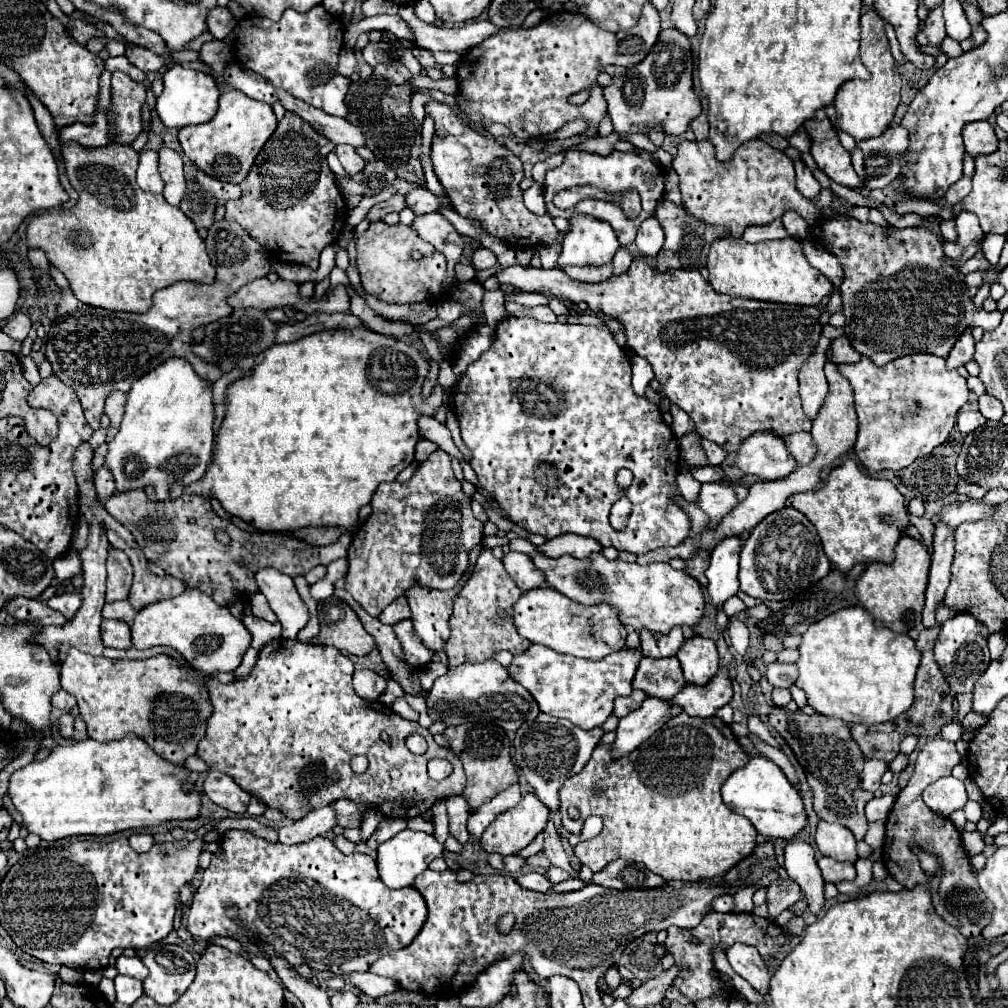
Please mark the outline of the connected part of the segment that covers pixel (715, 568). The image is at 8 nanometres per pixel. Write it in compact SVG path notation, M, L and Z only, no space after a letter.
M729 535L723 541L715 545L711 551L711 565L705 571L709 579L709 597L711 605L721 607L729 597L733 597L739 591L739 553L741 553L743 541L737 535Z

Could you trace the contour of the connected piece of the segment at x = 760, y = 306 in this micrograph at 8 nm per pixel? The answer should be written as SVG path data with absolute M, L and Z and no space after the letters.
M635 259L631 263L631 267L623 273L623 275L613 275L609 277L607 281L603 283L579 283L579 281L573 281L569 275L565 275L561 269L525 269L521 265L513 265L513 267L507 267L503 271L497 273L499 281L501 283L511 283L515 285L517 289L521 291L535 291L535 293L543 293L543 295L549 295L549 297L559 297L563 301L573 301L573 303L579 303L579 301L585 301L589 305L591 311L597 311L601 317L613 317L613 319L619 319L623 325L625 325L625 335L627 335L627 343L629 347L643 359L647 359L653 369L655 369L655 379L661 383L663 387L663 393L669 397L671 403L679 405L695 423L697 427L697 433L703 437L703 439L709 439L713 443L717 443L721 449L725 449L727 453L737 453L739 451L739 445L751 437L753 433L757 431L775 431L779 435L789 435L789 433L795 433L795 431L811 431L811 421L807 419L807 415L803 413L801 409L801 399L799 399L799 389L797 389L797 373L799 373L799 367L801 363L805 361L805 357L809 357L813 353L813 347L821 335L821 329L823 325L819 323L819 309L817 307L801 307L801 305L781 305L781 303L767 303L767 301L757 301L757 299L745 299L745 297L731 297L731 295L721 295L717 291L713 291L713 287L701 277L701 273L697 269L669 269L669 271L657 271L657 263L651 263L651 261L641 261L641 259Z

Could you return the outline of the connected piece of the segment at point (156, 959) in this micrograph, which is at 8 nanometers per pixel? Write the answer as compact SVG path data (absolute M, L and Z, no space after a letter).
M155 943L141 955L141 961L149 969L143 991L159 1005L175 1003L195 979L195 959L179 945Z

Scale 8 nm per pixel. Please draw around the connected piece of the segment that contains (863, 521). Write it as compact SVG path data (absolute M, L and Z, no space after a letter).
M851 459L835 467L817 489L795 493L787 503L815 525L825 555L841 573L849 573L857 563L891 563L895 545L909 525L905 497L897 487L891 481L869 477Z

